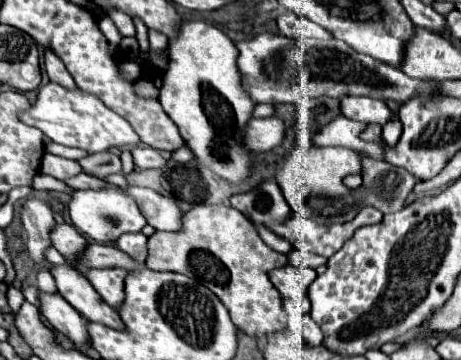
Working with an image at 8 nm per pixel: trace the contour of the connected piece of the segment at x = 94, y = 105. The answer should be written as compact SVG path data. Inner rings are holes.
M57 82L45 84L37 94L37 102L29 110L17 114L17 118L21 118L29 126L37 126L39 130L43 130L43 134L49 140L53 140L57 144L71 146L71 148L83 148L91 154L109 150L113 146L121 148L121 146L127 146L127 144L129 146L141 144L141 140L133 132L131 124L125 118L121 118L119 114L115 114L113 110L109 110L97 96L87 94L79 88L67 90Z

